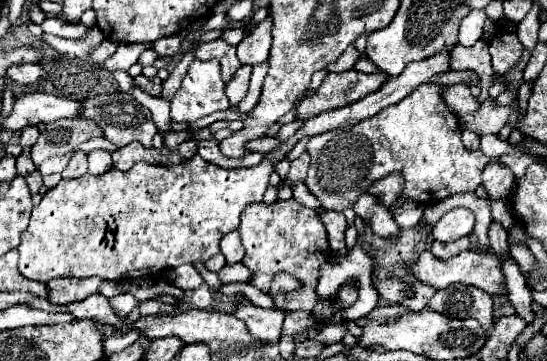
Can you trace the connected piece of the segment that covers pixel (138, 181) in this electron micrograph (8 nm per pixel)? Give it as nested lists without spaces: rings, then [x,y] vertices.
[[[450,52],[434,54],[432,58],[410,62],[402,74],[390,76],[380,90],[352,102],[352,106],[328,110],[306,120],[298,134],[286,140],[276,152],[266,154],[262,164],[254,168],[228,170],[196,154],[176,166],[138,162],[128,172],[112,168],[100,176],[84,174],[82,178],[60,180],[32,210],[30,224],[20,238],[20,274],[40,282],[58,276],[128,280],[160,276],[164,270],[182,264],[206,262],[220,252],[218,244],[222,236],[236,230],[244,206],[262,200],[274,162],[282,160],[300,138],[316,136],[346,124],[358,124],[398,104],[418,84],[428,82],[438,72],[448,72],[448,54]]]

